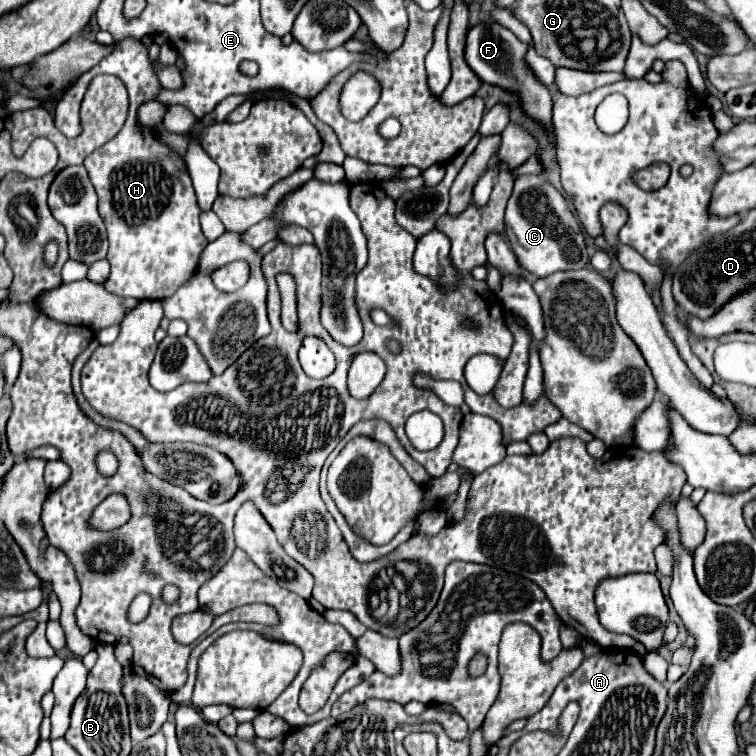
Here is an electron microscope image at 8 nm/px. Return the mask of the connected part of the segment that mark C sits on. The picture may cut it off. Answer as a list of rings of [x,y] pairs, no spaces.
[[[520,175],[514,179],[514,189],[508,199],[505,234],[520,267],[534,279],[556,271],[582,269],[588,265],[588,251],[578,219],[568,207],[560,191],[556,191],[540,175]]]

